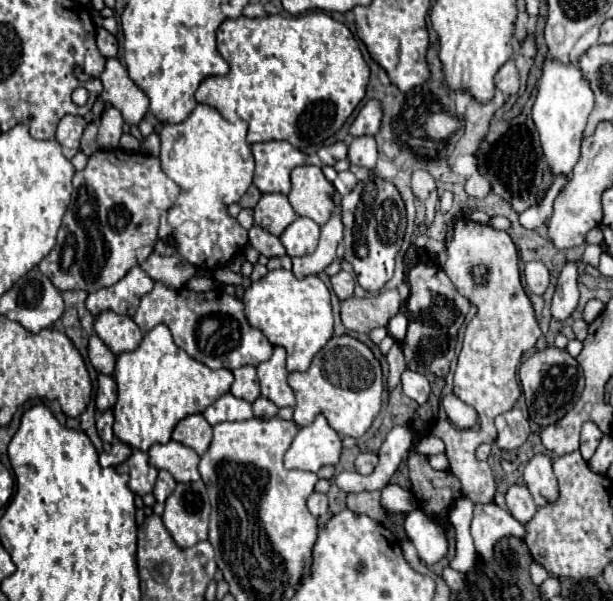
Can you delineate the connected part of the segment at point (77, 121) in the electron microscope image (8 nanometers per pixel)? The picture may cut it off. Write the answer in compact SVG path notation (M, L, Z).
M65 115L57 127L57 141L63 147L63 155L67 159L73 159L73 155L79 151L79 141L85 129L85 119L79 115Z

